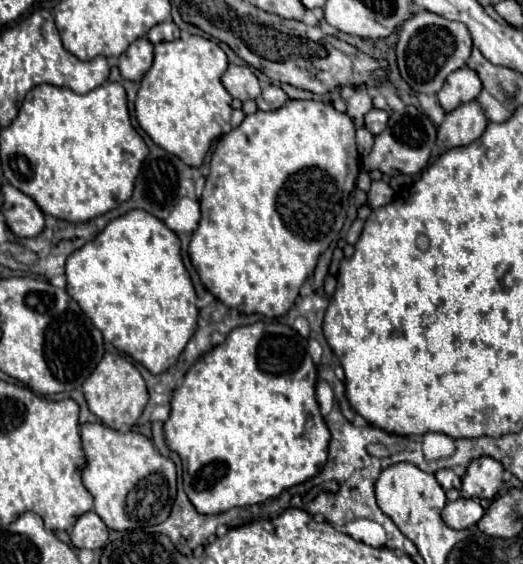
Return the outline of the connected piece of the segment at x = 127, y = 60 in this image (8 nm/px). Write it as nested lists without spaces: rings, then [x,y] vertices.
[[[147,38],[135,40],[121,56],[119,56],[119,72],[125,80],[139,82],[145,72],[153,64],[153,44]]]

